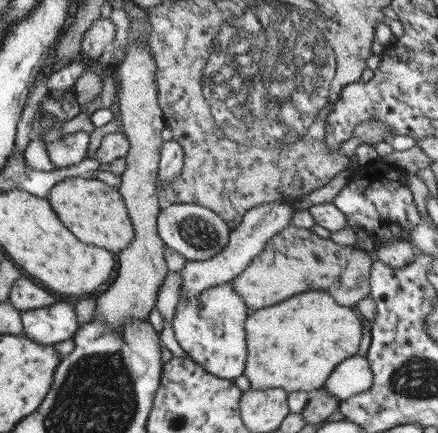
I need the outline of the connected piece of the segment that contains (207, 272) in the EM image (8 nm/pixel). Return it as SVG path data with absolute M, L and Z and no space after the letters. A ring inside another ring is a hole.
M264 203L243 213L241 221L234 230L229 231L228 243L215 256L202 261L186 261L185 266L179 271L181 283L178 286L178 302L196 298L202 290L212 288L220 283L228 283L234 279L244 268L260 255L265 243L290 225L289 220L294 212L289 204Z

